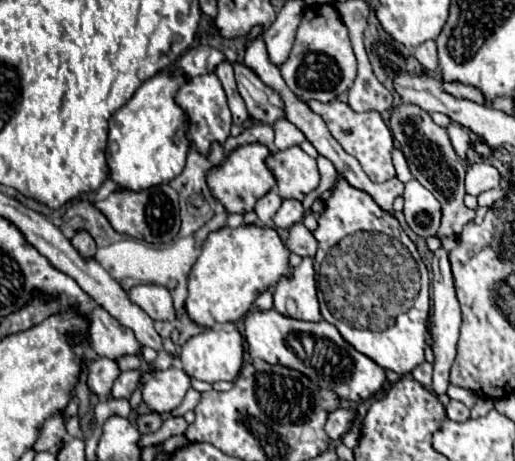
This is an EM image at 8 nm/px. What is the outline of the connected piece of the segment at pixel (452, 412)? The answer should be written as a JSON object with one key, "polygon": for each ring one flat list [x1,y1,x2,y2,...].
{"polygon":[[449,401,447,417,451,421,467,421,469,419,469,409,461,401]]}

